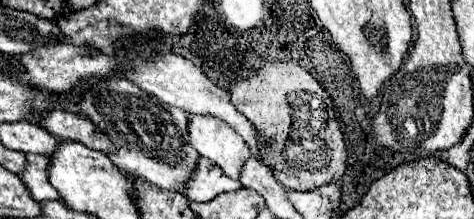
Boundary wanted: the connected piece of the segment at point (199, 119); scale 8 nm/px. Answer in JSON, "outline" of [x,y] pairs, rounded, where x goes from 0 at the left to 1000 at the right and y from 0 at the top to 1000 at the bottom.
{"outline":[[[414,530],[401,548],[401,658],[422,712],[443,721],[485,813],[506,822],[515,740],[527,721],[523,658],[481,566],[447,530]]]}

